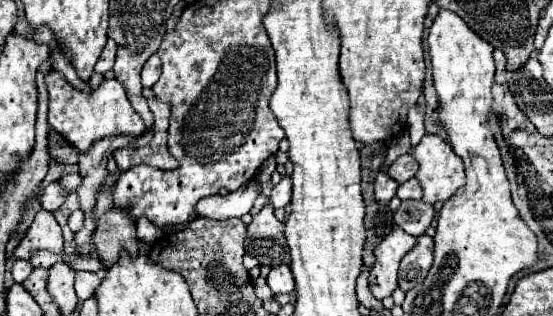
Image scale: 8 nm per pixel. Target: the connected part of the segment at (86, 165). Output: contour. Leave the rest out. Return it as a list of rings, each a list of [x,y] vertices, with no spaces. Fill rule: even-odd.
[[[106,138],[100,140],[98,144],[94,144],[94,148],[90,148],[90,152],[86,152],[86,156],[80,158],[78,166],[80,172],[86,176],[84,182],[78,186],[78,196],[80,196],[80,204],[82,210],[86,214],[86,222],[84,228],[80,232],[76,232],[76,242],[78,246],[82,246],[82,252],[94,252],[94,244],[90,248],[86,248],[86,240],[88,236],[94,232],[94,222],[92,222],[92,206],[96,202],[96,190],[100,188],[100,184],[104,182],[104,176],[108,174],[106,170],[106,160],[108,156],[116,150],[116,140],[118,138]]]

